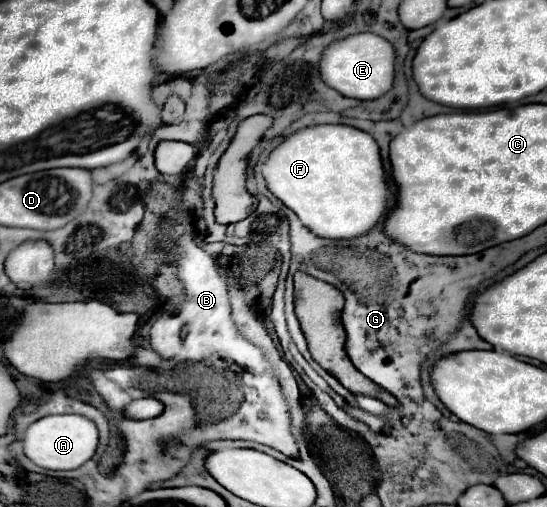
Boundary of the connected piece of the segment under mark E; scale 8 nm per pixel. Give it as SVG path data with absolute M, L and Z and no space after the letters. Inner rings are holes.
M356 33L344 37L342 41L334 41L334 45L328 45L326 53L322 53L322 63L318 71L322 73L326 85L338 89L338 93L364 101L364 99L376 99L392 89L394 59L396 59L394 47L384 37L374 33Z

